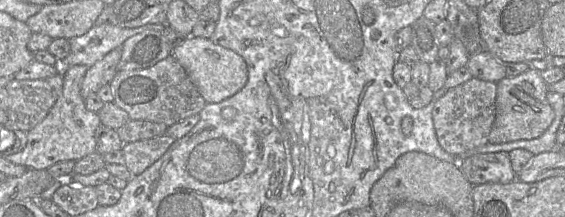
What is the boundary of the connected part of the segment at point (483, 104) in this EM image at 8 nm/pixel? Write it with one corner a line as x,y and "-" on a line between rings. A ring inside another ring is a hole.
471,78
469,81
448,90
434,105
432,119
440,146
453,156
483,146
495,120
497,83

